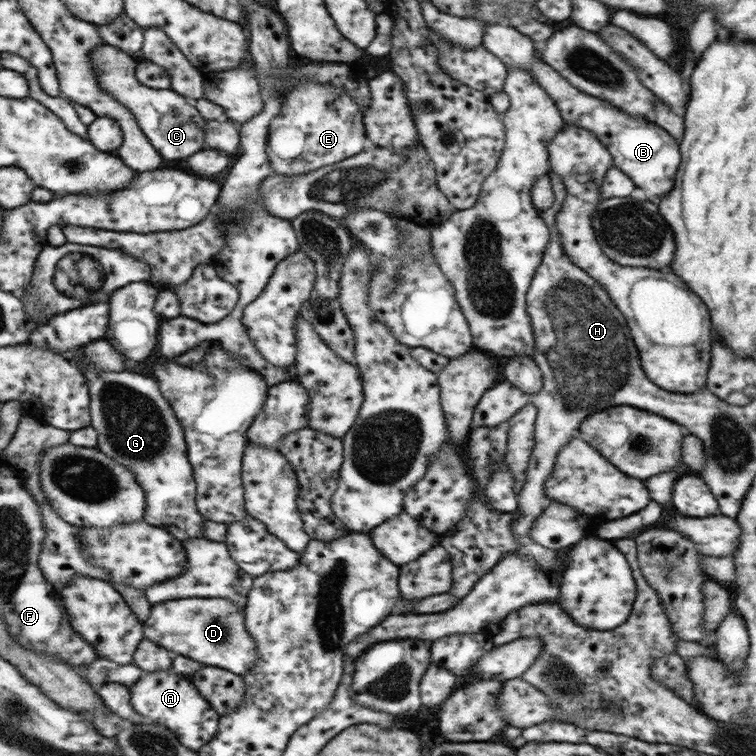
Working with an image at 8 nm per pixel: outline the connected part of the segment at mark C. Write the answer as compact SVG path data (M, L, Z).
M102 44L100 48L90 52L90 59L98 77L98 85L110 95L114 95L122 105L134 113L142 131L149 137L161 156L166 160L180 160L189 158L196 152L204 150L206 146L205 120L195 107L194 101L174 92L172 88L157 90L143 85L137 79L137 63L130 54L122 52L116 46Z

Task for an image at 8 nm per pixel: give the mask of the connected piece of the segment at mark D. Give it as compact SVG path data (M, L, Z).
M222 597L183 598L168 600L152 605L148 618L143 622L144 637L168 649L173 655L182 655L196 660L203 665L215 666L237 675L246 674L256 666L256 641L246 629L245 612L234 601Z

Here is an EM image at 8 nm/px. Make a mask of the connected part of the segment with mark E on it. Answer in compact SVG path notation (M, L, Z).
M300 79L292 87L292 91L285 94L280 114L270 122L266 153L272 163L272 174L298 175L298 173L306 173L306 171L338 163L362 152L366 138L363 112L352 95L344 93L342 89L330 83L320 83L316 79L306 79L306 81Z

